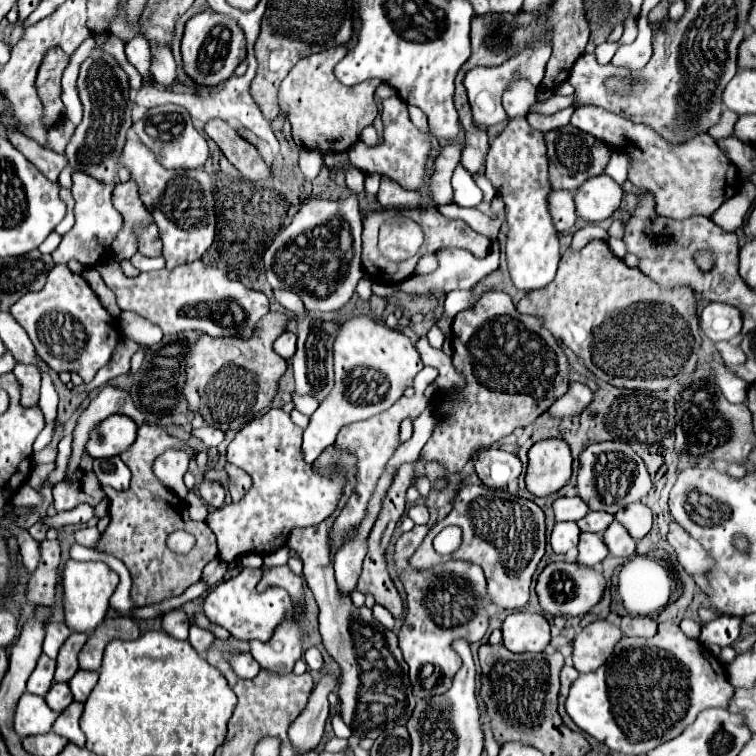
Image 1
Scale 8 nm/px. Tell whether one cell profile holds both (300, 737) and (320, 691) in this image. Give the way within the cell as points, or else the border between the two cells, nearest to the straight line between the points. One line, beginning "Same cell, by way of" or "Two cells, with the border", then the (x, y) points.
Same cell, by way of (312, 715)

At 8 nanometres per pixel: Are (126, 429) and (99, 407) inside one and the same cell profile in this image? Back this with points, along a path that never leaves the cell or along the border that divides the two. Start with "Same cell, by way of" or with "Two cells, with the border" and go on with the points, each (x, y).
Two cells, with the border (85, 452), (89, 433), (109, 415), (128, 415), (135, 421), (138, 427)

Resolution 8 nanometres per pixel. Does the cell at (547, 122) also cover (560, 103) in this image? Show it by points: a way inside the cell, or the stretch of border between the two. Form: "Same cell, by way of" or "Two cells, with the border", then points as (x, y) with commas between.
Two cells, with the border (533, 111), (542, 114), (552, 115), (558, 113), (559, 111), (562, 111), (563, 109), (566, 109), (567, 107), (573, 106)

